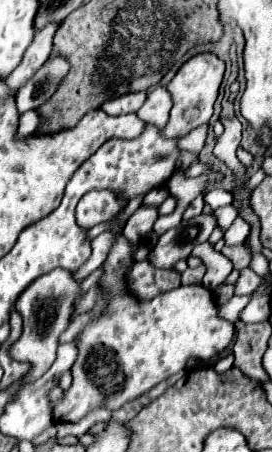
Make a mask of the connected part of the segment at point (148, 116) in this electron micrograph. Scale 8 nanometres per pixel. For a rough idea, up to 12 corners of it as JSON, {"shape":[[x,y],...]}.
{"shape":[[157,85],[137,111],[141,121],[165,127],[171,111],[167,87]]}

